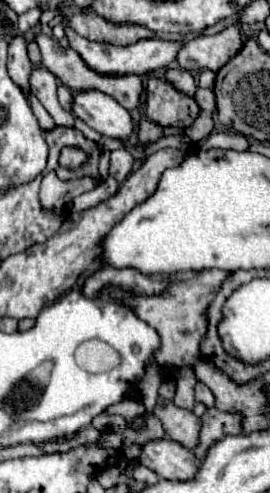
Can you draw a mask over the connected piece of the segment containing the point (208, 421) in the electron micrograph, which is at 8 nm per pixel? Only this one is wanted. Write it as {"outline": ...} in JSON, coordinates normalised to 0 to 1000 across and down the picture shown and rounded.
{"outline":[[[770,828],[748,844],[748,876],[741,876],[741,901],[726,905],[719,921],[733,933],[763,929],[763,917],[793,897],[837,888],[837,884],[881,884],[889,880],[889,848],[881,840],[837,840],[800,828]]]}

